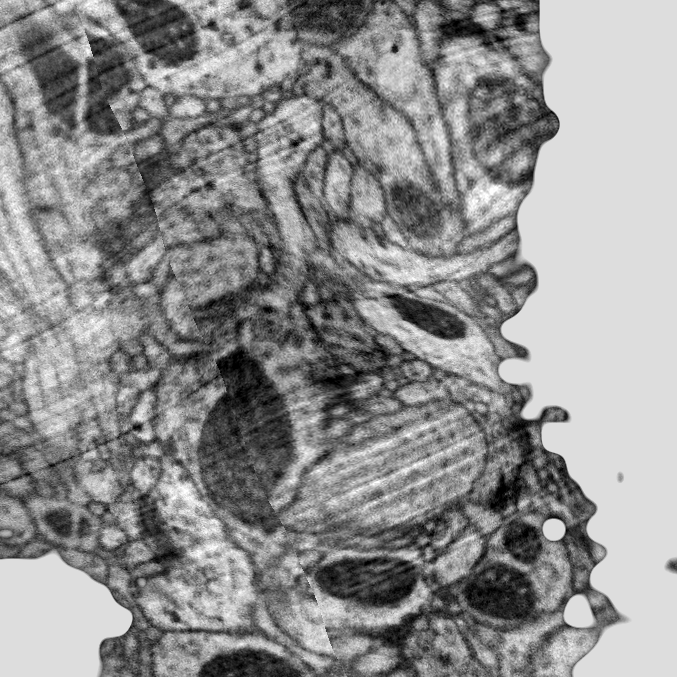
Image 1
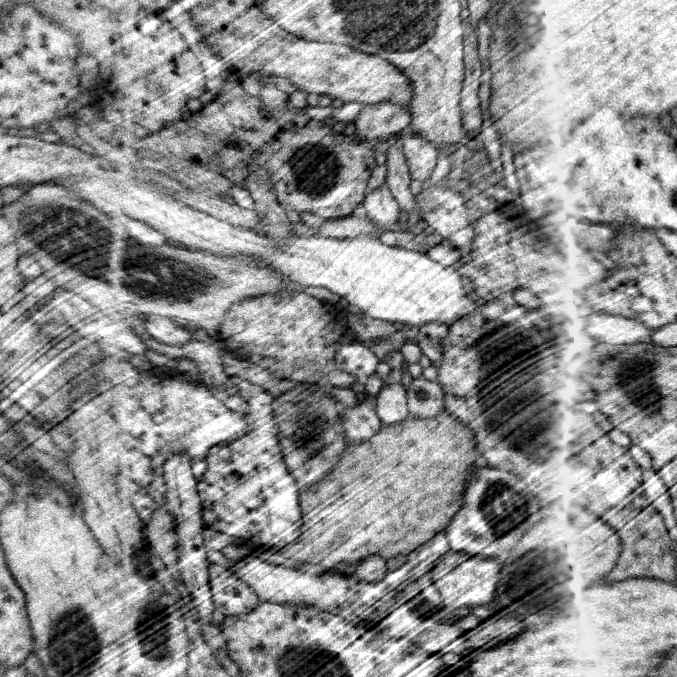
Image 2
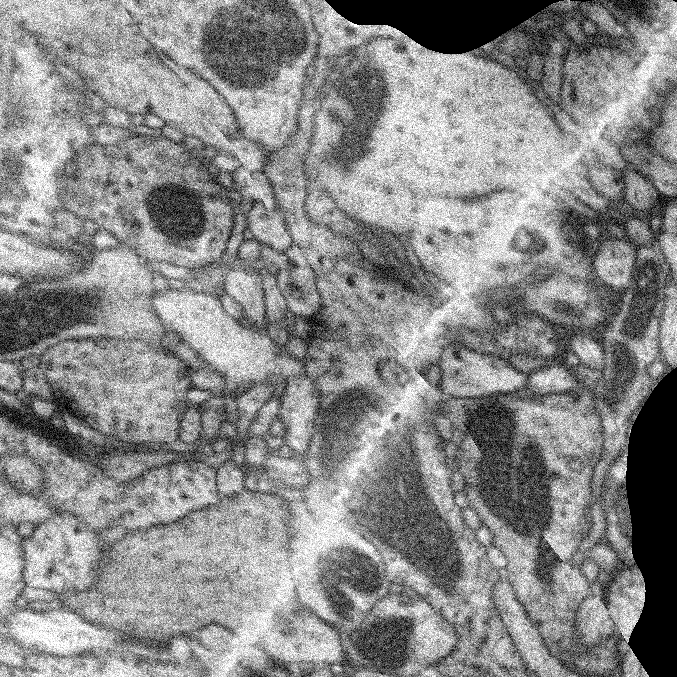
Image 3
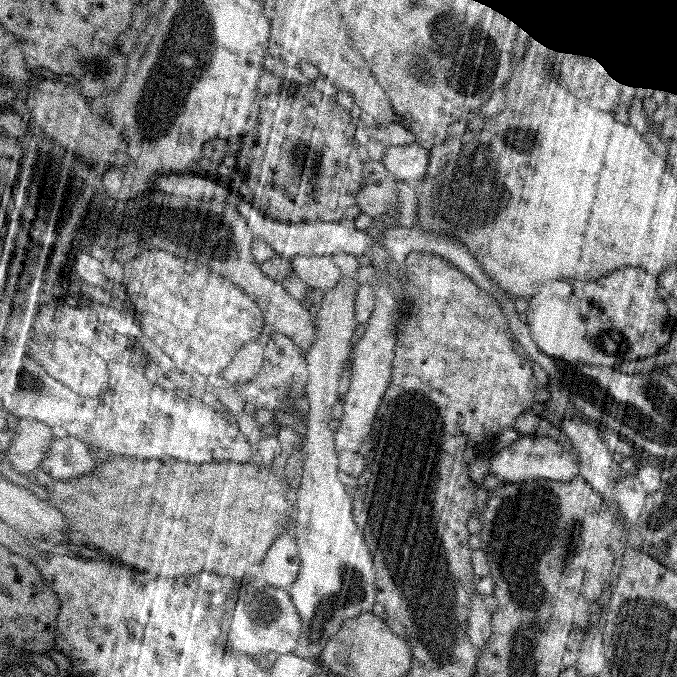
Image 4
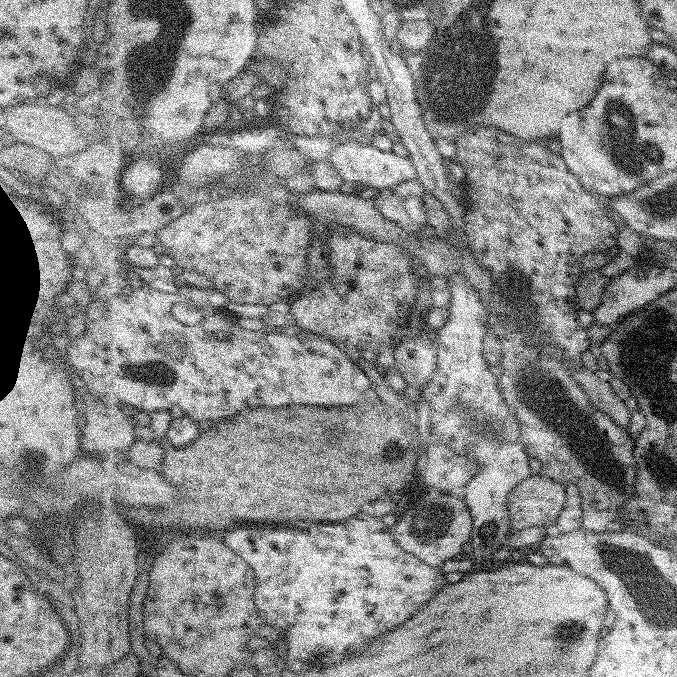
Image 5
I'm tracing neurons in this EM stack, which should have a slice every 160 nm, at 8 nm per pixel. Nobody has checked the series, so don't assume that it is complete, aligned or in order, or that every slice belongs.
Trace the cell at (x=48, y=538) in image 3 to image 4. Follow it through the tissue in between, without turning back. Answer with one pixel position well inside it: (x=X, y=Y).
(x=68, y=459)

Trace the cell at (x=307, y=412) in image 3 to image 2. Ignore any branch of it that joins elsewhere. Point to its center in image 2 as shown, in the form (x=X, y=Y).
(x=431, y=340)

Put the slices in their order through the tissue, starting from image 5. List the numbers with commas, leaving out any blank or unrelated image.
5, 4, 3, 2, 1

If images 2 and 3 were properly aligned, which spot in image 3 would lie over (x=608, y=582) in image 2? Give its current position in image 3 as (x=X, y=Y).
(x=453, y=667)

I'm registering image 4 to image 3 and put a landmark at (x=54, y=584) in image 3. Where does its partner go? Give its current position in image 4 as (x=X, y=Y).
(x=73, y=484)

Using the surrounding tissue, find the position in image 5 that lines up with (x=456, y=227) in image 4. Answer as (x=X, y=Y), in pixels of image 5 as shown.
(x=473, y=91)

